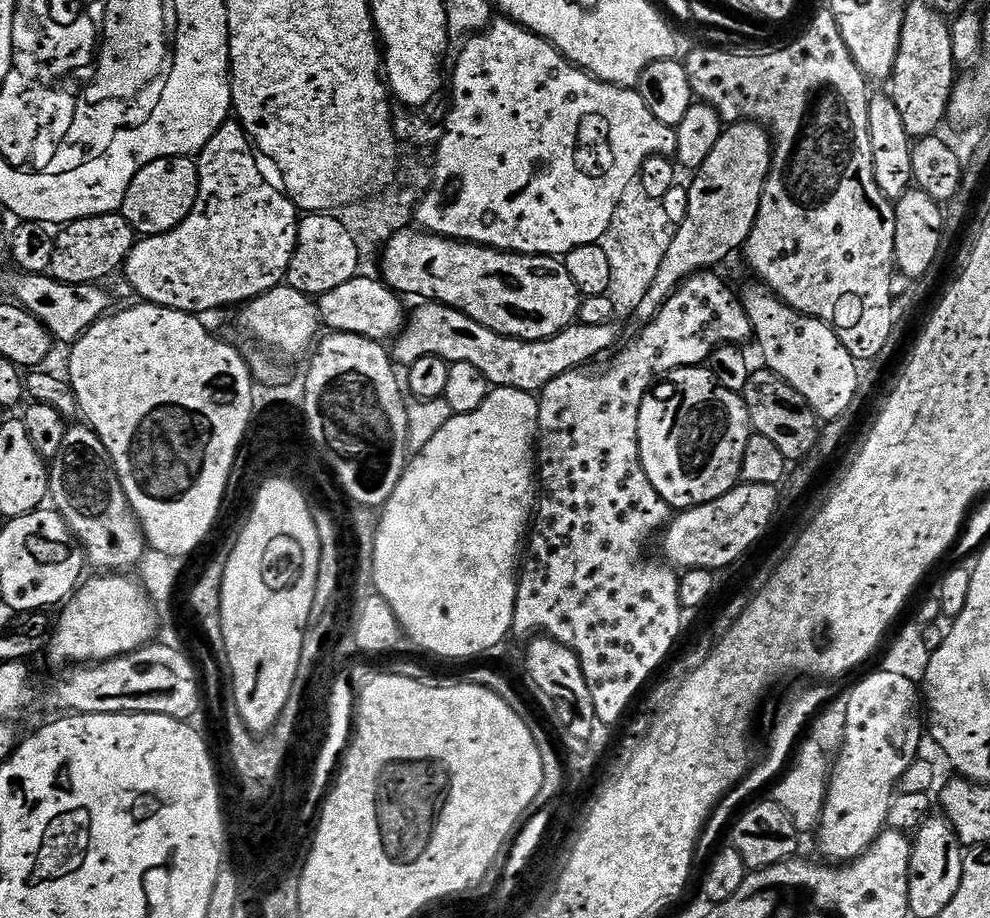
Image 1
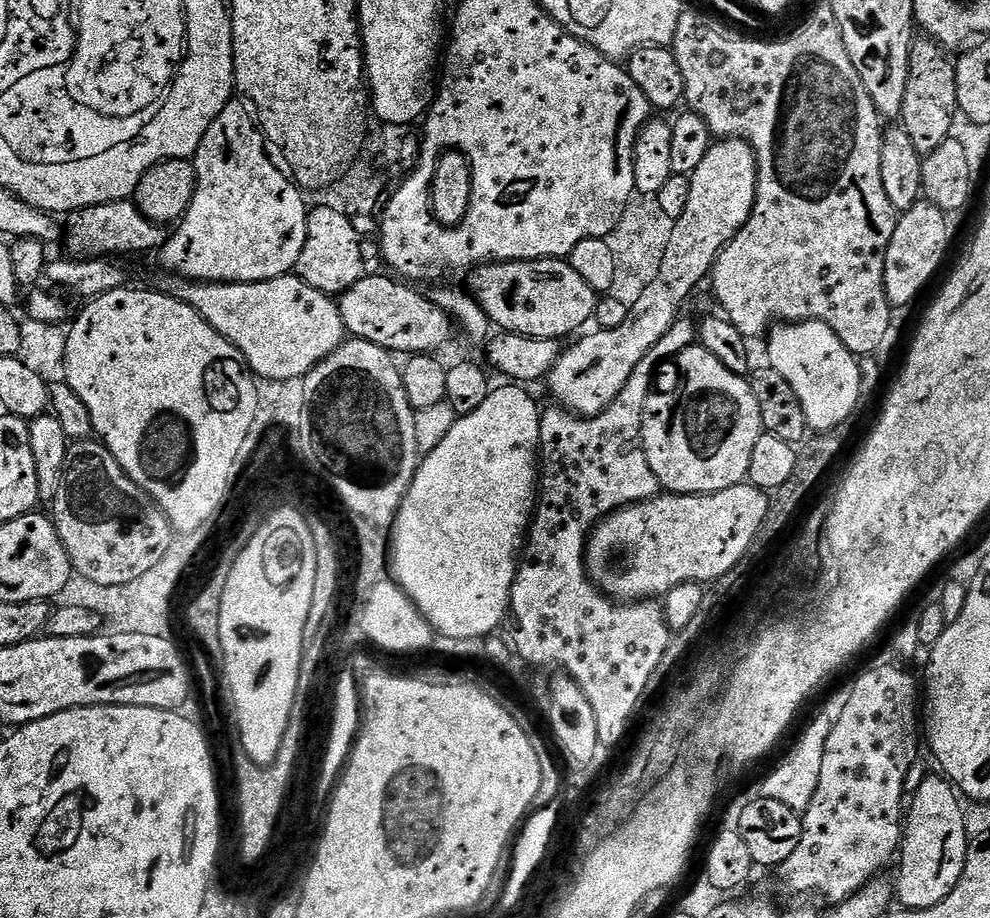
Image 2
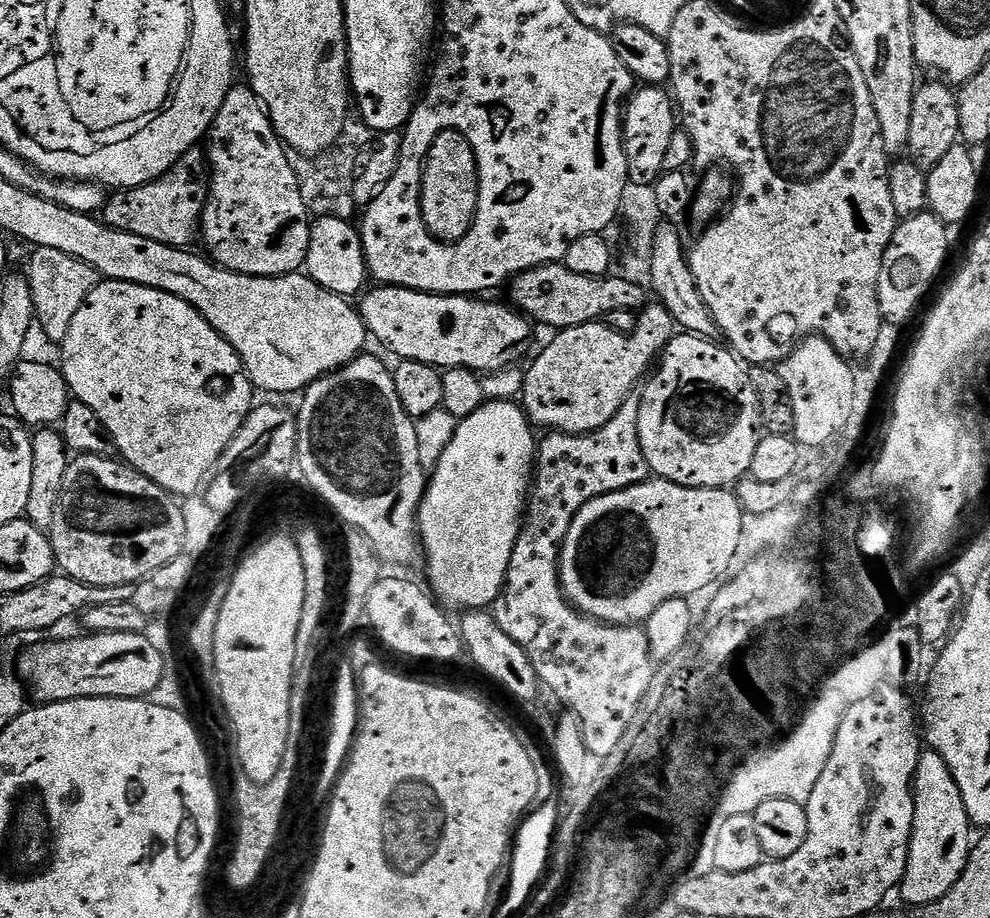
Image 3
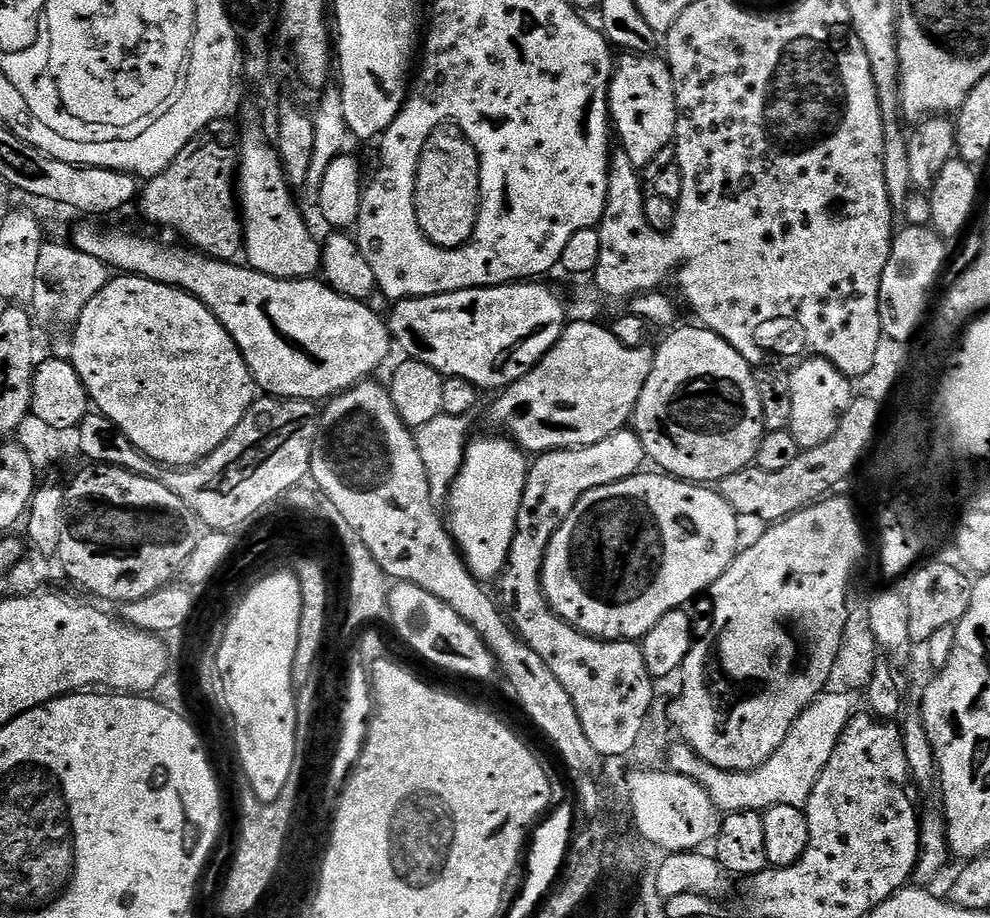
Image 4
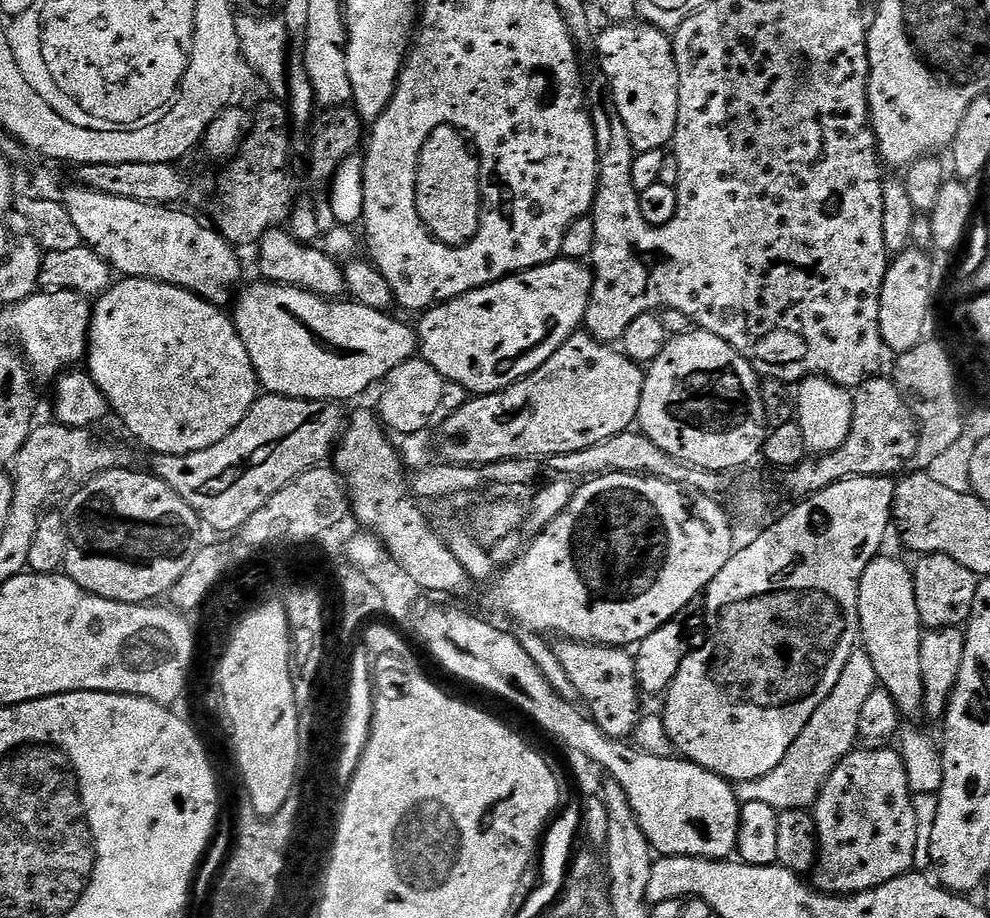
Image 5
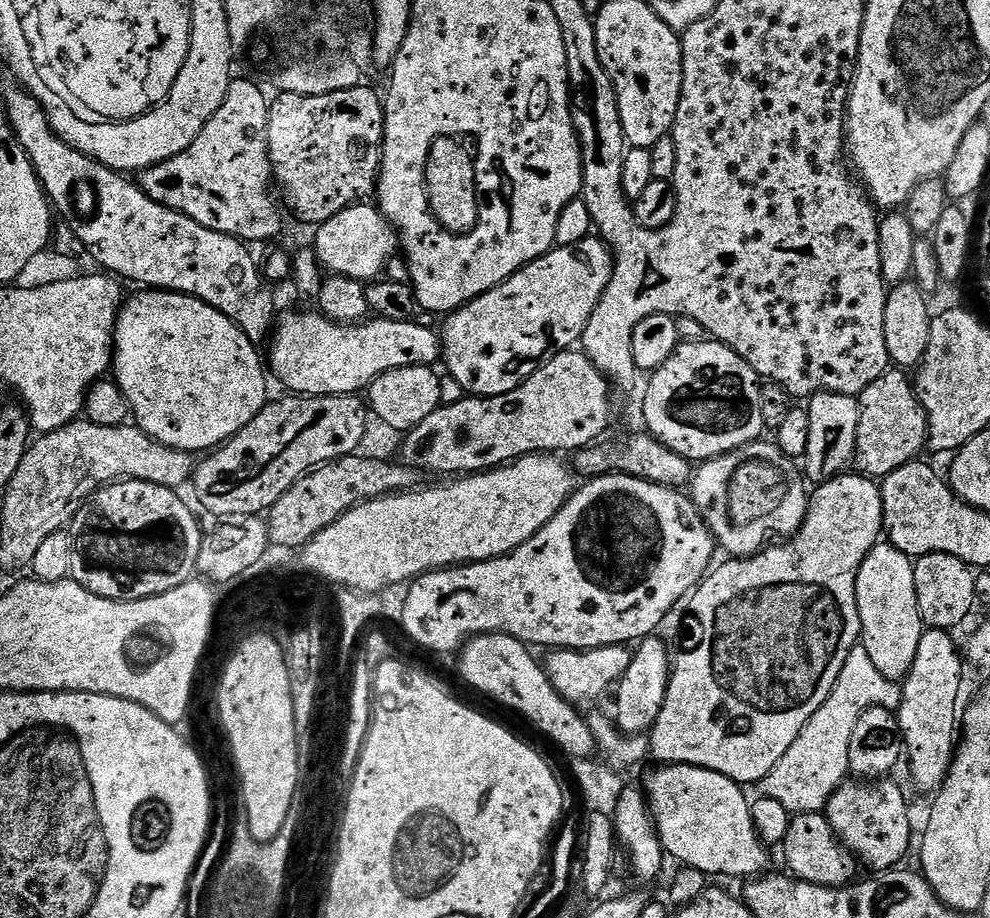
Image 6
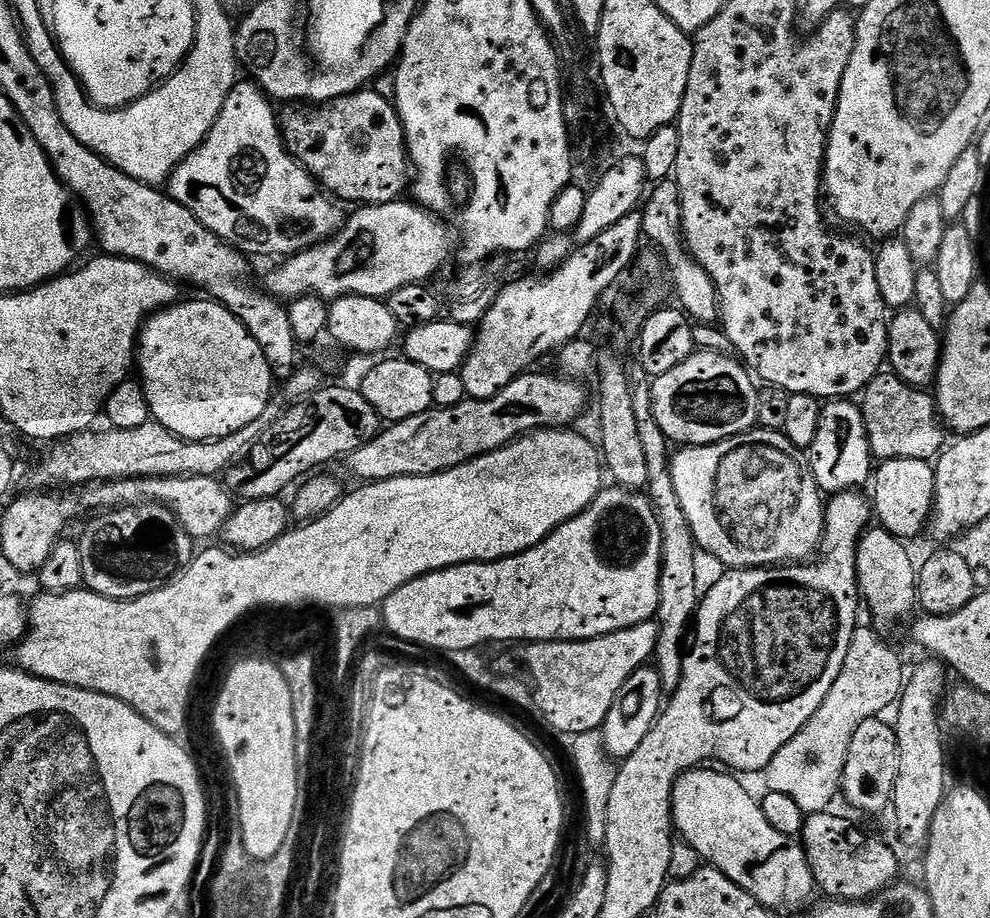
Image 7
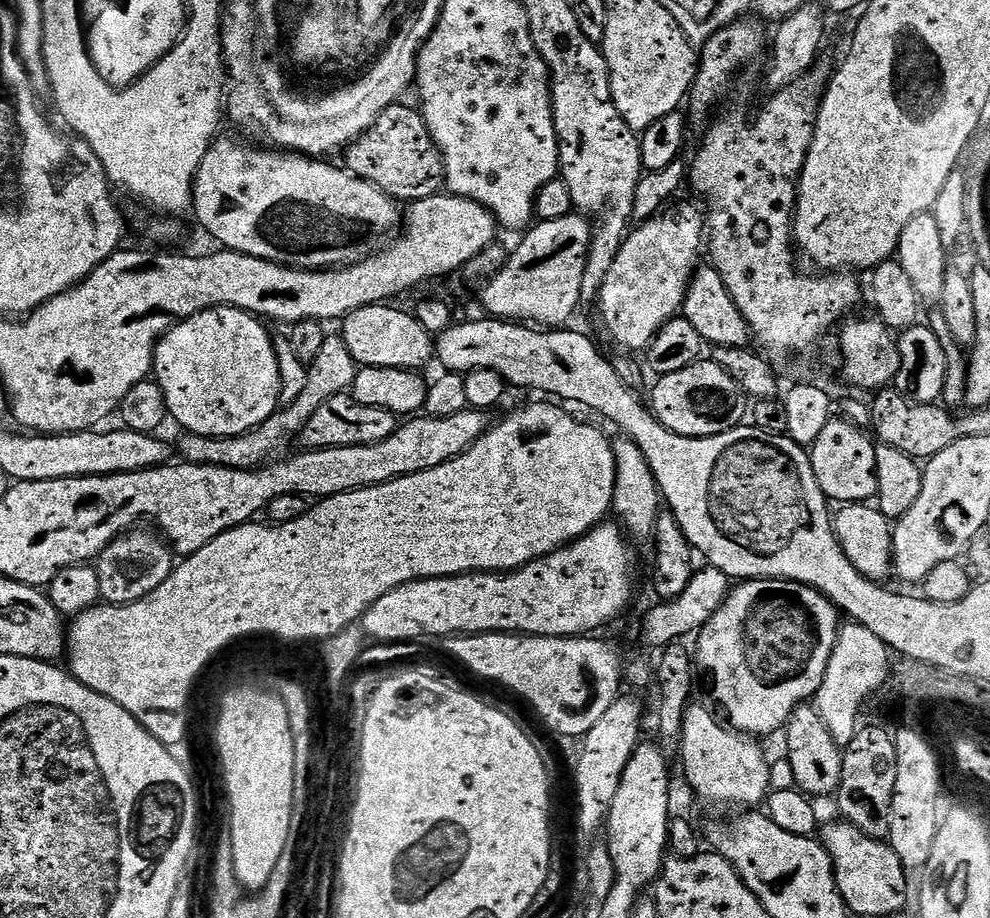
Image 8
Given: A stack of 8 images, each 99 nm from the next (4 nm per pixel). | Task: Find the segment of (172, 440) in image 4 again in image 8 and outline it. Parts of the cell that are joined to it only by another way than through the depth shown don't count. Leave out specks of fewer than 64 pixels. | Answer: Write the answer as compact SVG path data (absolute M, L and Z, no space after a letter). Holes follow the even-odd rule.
M211 308L174 325L158 343L152 359L157 386L166 398L168 415L193 436L237 436L266 422L280 407L280 375L273 337L257 317L240 308Z

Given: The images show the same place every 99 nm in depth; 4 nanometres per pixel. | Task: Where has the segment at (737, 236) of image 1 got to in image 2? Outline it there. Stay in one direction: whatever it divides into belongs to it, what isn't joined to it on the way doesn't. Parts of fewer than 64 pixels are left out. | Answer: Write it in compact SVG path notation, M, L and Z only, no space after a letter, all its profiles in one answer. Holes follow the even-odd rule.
M727 137L715 141L707 150L704 160L700 163L700 166L689 175L690 184L690 195L689 201L686 202L685 213L682 214L682 218L674 221L673 232L668 243L668 248L666 248L666 253L664 253L664 259L662 259L661 265L658 266L657 277L654 278L654 282L651 282L650 286L647 287L642 293L642 298L638 299L633 306L628 309L628 317L626 322L622 322L622 326L617 328L601 328L599 330L592 330L589 336L581 335L580 341L577 344L572 344L563 349L558 358L558 362L552 371L548 373L546 377L546 385L552 391L552 396L559 407L576 413L577 416L583 418L585 416L597 416L602 414L610 406L610 402L614 402L614 398L618 398L618 394L622 394L622 386L626 386L626 382L630 382L630 374L634 374L634 366L638 366L638 362L642 362L642 358L646 358L646 354L650 354L650 350L654 346L658 346L658 342L662 342L662 338L666 338L666 330L670 330L670 326L674 326L674 322L681 319L682 313L680 312L684 308L684 303L692 296L692 291L699 286L700 283L707 281L709 279L712 267L716 265L716 260L720 256L720 252L724 249L729 242L740 232L742 226L746 224L749 220L750 214L753 212L754 202L756 201L757 194L757 160L756 155L753 154L752 147L746 143L740 137Z

